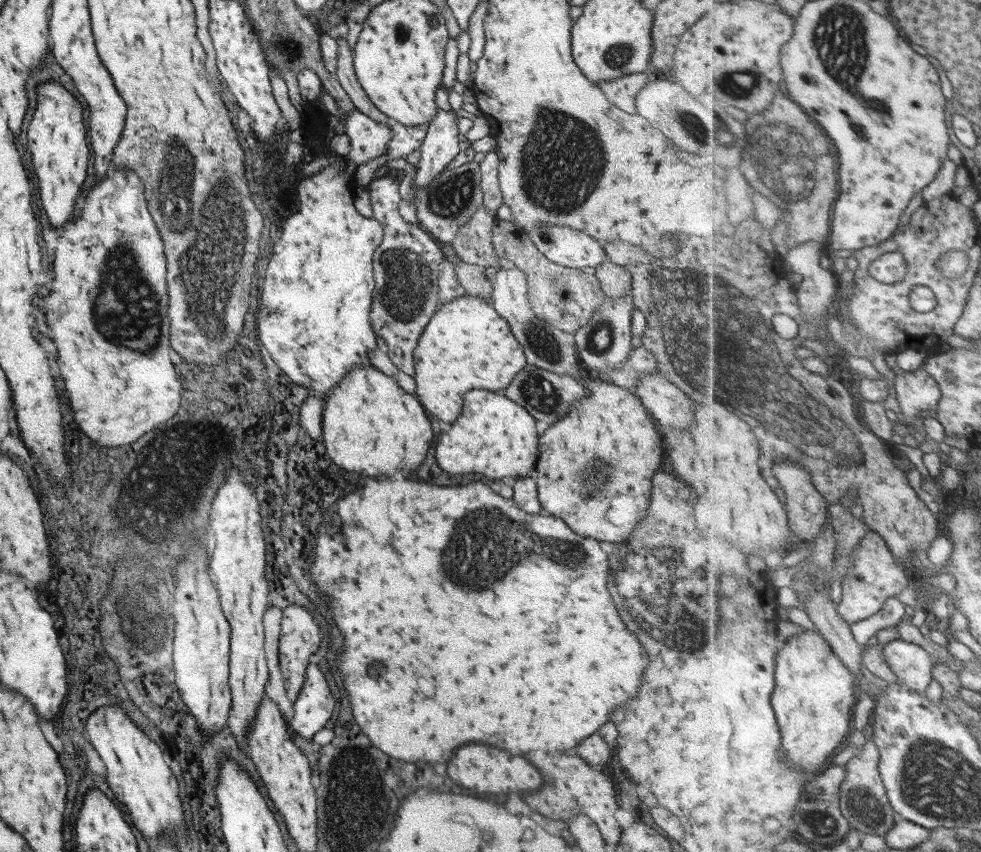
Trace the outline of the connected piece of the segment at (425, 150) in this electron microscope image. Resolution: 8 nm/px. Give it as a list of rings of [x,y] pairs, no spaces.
[[[437,110],[437,116],[434,117],[428,124],[428,128],[426,131],[425,140],[423,144],[420,146],[420,150],[422,150],[421,159],[418,164],[418,168],[416,168],[415,177],[413,178],[414,185],[408,185],[408,187],[414,187],[415,190],[419,188],[424,188],[428,186],[444,169],[447,168],[448,163],[451,160],[457,159],[457,154],[460,153],[460,138],[458,138],[458,126],[457,117],[454,112],[446,112],[446,110]]]

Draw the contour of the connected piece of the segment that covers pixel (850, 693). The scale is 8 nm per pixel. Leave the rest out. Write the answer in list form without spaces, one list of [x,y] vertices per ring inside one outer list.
[[[805,630],[780,652],[778,688],[772,702],[780,716],[786,755],[794,764],[806,766],[808,774],[818,772],[818,766],[831,762],[830,756],[838,753],[844,738],[853,732],[858,676],[834,654],[834,649],[821,632]]]

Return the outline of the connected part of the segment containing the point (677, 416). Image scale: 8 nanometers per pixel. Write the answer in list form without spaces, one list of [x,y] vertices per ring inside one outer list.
[[[660,371],[642,376],[634,393],[660,426],[684,430],[690,426],[690,420],[694,420],[692,400]]]

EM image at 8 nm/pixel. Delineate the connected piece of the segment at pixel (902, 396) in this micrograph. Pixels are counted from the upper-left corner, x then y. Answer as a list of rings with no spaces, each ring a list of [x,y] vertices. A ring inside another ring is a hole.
[[[924,368],[895,377],[894,387],[902,410],[901,419],[913,431],[915,417],[926,410],[936,410],[942,399],[940,384]]]

